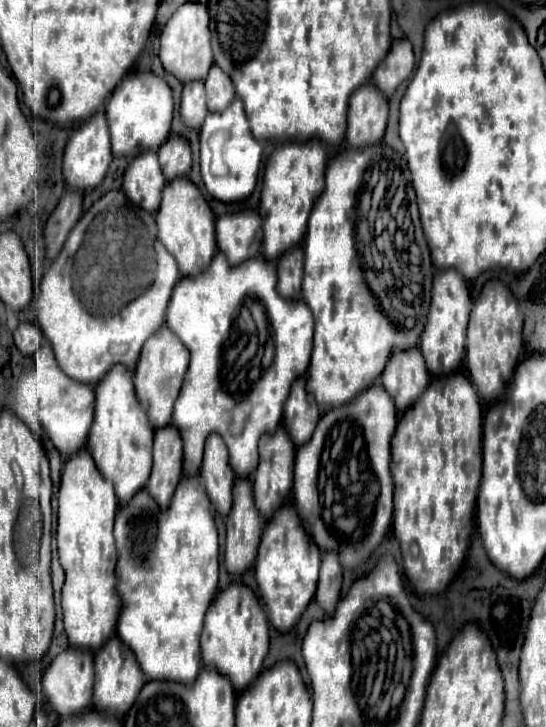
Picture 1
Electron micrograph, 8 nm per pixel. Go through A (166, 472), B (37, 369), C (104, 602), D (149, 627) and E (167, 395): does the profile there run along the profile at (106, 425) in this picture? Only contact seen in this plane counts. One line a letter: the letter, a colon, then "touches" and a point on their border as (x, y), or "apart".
A: touches (152, 458)
B: touches (93, 415)
C: touches (102, 474)
D: touches (132, 496)
E: touches (140, 402)

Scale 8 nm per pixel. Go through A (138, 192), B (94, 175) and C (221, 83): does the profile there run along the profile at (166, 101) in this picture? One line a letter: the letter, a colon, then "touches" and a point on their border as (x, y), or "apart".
A: touches (142, 153)
B: touches (106, 118)
C: apart

